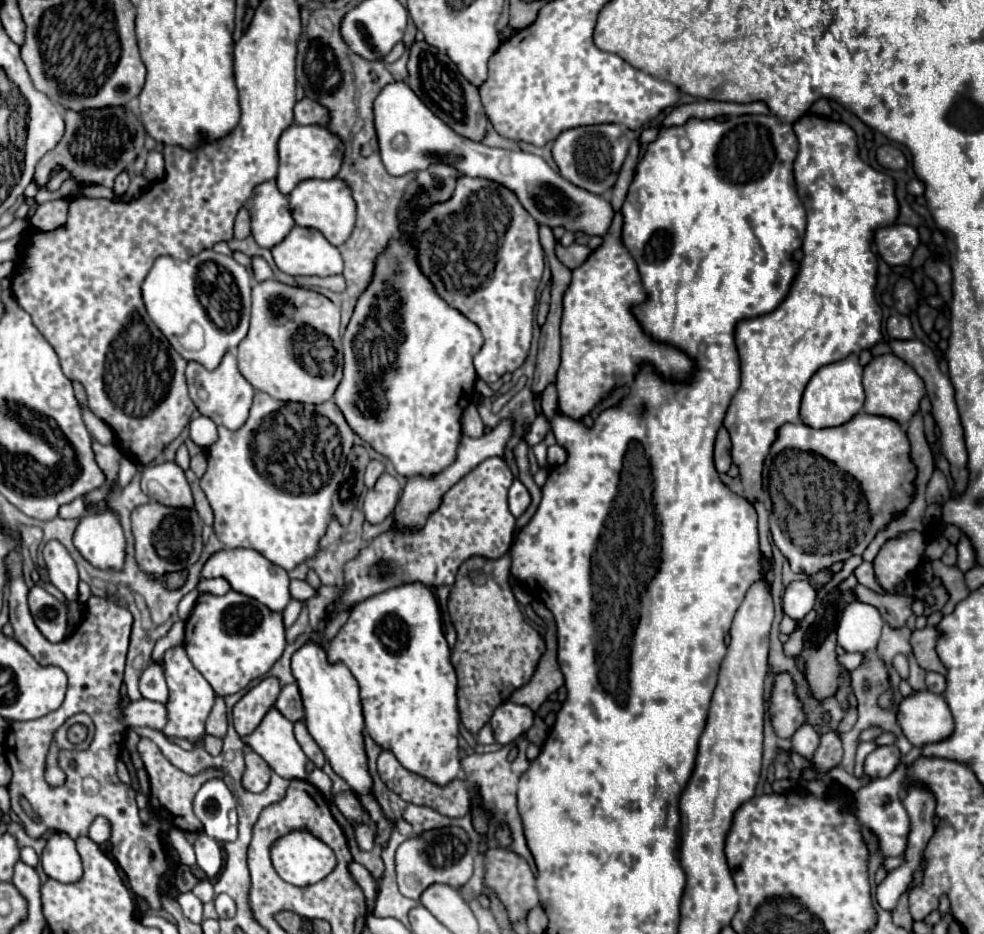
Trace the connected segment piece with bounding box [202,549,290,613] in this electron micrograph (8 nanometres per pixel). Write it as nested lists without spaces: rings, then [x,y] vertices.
[[[224,549],[214,553],[204,569],[202,569],[202,577],[224,577],[230,581],[232,589],[238,593],[244,593],[252,599],[258,599],[260,603],[264,603],[270,611],[278,611],[282,613],[286,609],[286,605],[290,603],[290,589],[288,589],[288,573],[282,567],[272,565],[266,557],[258,555],[258,551],[252,549]]]

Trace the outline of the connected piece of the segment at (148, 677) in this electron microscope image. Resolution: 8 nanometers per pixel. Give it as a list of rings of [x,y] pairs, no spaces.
[[[152,661],[146,667],[146,671],[140,677],[140,693],[142,693],[144,699],[166,703],[166,699],[168,699],[168,687],[166,687],[164,671],[162,671],[160,663]]]

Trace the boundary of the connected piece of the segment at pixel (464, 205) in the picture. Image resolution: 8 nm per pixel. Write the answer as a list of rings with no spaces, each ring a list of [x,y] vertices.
[[[458,177],[454,195],[446,203],[416,209],[412,201],[402,201],[398,221],[400,235],[408,237],[414,245],[418,267],[434,285],[438,297],[480,327],[484,345],[474,357],[476,375],[486,383],[494,383],[504,373],[514,373],[524,363],[530,349],[536,289],[544,271],[544,249],[538,241],[536,219],[518,203],[518,197],[508,187],[490,179]]]

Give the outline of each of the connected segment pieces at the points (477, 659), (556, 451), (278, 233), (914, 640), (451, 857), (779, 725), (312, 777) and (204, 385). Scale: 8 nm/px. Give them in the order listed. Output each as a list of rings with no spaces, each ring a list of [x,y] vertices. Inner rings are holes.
[[[510,555],[500,559],[470,557],[464,561],[450,591],[448,613],[458,633],[452,649],[452,665],[458,675],[460,719],[472,735],[478,735],[494,709],[530,681],[546,645],[518,609],[510,589]]]
[[[558,443],[548,447],[548,463],[550,465],[562,465],[566,461],[566,449],[562,449]]]
[[[274,179],[254,189],[246,209],[252,217],[252,237],[264,249],[278,245],[294,227],[288,199],[276,189]]]
[[[934,627],[916,629],[910,637],[910,645],[912,645],[912,653],[916,657],[916,663],[924,671],[944,673],[944,667],[942,667],[936,651],[934,651],[934,647],[936,647],[936,629]]]
[[[440,827],[424,831],[412,839],[406,839],[396,851],[396,875],[400,893],[410,899],[420,899],[422,891],[434,883],[444,883],[460,889],[474,869],[474,853],[470,851],[470,839],[462,827]]]
[[[788,671],[774,675],[768,713],[776,735],[782,739],[790,739],[806,721],[804,705],[798,699],[796,691],[796,681]]]
[[[314,769],[310,775],[308,775],[308,781],[314,785],[314,787],[318,787],[328,799],[330,799],[330,785],[332,785],[332,781],[328,779],[328,775],[322,771],[322,769]]]
[[[226,353],[222,363],[214,371],[208,371],[200,363],[190,361],[188,369],[186,369],[186,379],[188,379],[190,397],[202,415],[210,417],[216,425],[224,425],[232,431],[236,431],[244,425],[244,421],[248,419],[250,405],[252,405],[254,387],[240,375],[234,353]]]

